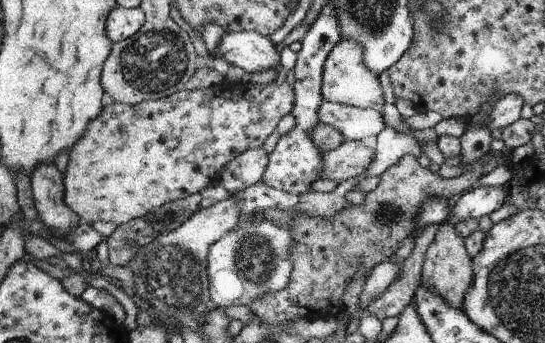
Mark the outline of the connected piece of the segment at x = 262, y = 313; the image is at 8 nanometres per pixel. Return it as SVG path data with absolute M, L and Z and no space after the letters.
M504 149L501 152L493 152L486 161L484 161L484 165L478 165L478 167L474 167L472 171L466 171L466 173L462 173L462 175L457 176L456 178L446 178L441 177L439 173L434 173L430 171L430 169L424 169L424 167L420 167L418 165L418 161L412 157L412 155L406 155L406 157L402 157L398 163L392 165L381 177L378 183L378 187L374 189L374 191L370 191L364 196L364 203L362 205L348 205L346 209L342 209L340 213L336 213L336 215L332 215L332 217L312 217L312 215L308 215L308 213L304 213L304 211L297 211L297 209L264 209L264 211L258 211L258 213L254 213L254 217L256 219L266 219L266 221L270 221L270 223L274 223L274 225L278 225L281 229L286 229L289 232L290 237L292 237L292 247L290 247L290 263L294 263L294 271L292 271L292 281L290 281L290 285L286 285L284 289L280 289L280 291L276 291L276 293L264 293L264 297L260 297L260 299L256 299L256 301L252 301L248 305L250 310L254 315L256 315L256 319L262 324L268 324L269 326L278 326L278 325L286 325L286 323L292 323L294 319L298 318L319 318L324 313L326 315L336 315L338 313L338 309L344 306L343 302L343 294L345 289L350 284L355 275L358 275L357 272L364 268L365 269L365 279L368 279L370 275L370 271L374 269L378 265L378 263L390 262L390 257L394 257L396 255L396 251L400 249L401 243L404 242L413 232L416 230L416 219L418 219L418 211L422 211L422 203L426 203L426 199L434 199L434 197L440 197L440 199L450 200L450 197L454 197L454 195L462 195L463 193L468 192L470 189L475 188L478 184L480 177L482 175L486 175L489 172L495 170L498 167L498 163L500 163L500 155L502 153L510 152L507 149Z

